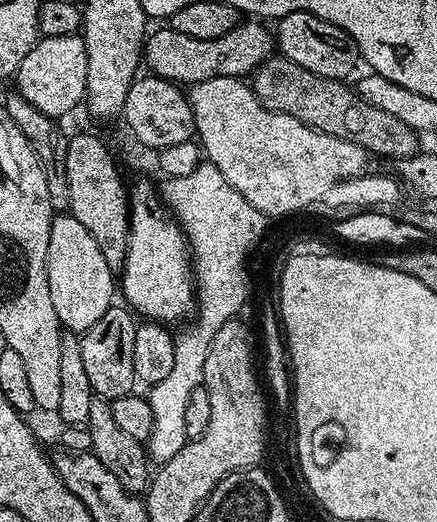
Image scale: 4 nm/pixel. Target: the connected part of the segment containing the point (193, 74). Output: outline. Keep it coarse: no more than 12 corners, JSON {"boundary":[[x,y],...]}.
{"boundary":[[249,18],[223,38],[162,26],[143,44],[148,71],[181,86],[248,77],[275,36]]}

